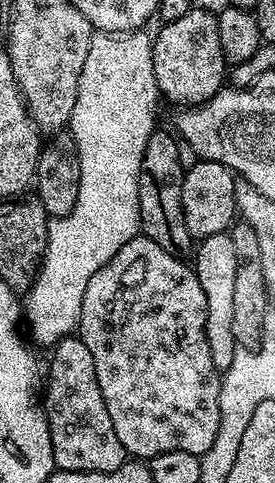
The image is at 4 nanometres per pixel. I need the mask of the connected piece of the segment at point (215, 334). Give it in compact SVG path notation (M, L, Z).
M229 231L212 234L197 245L192 256L192 267L196 278L200 278L200 287L204 289L206 303L206 337L208 350L212 350L214 367L225 370L232 366L236 341L232 334L232 314L234 313L234 280L236 279L236 246L232 246Z

